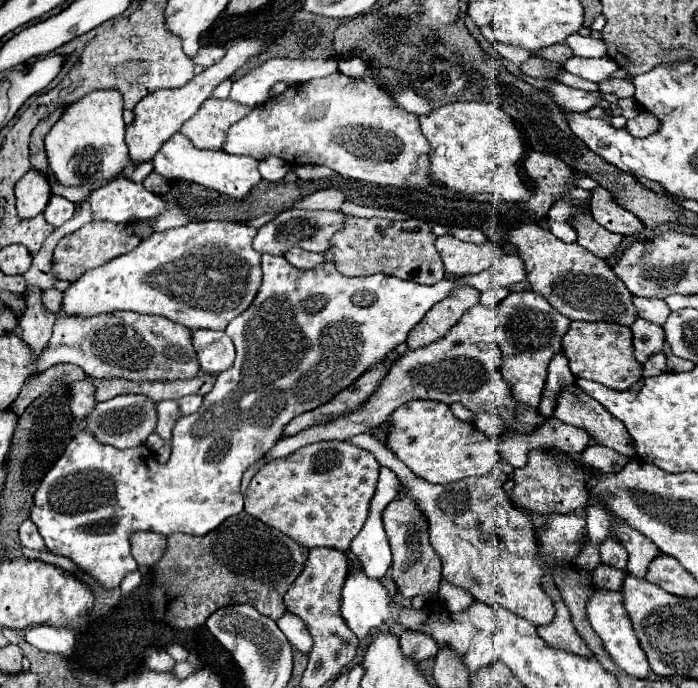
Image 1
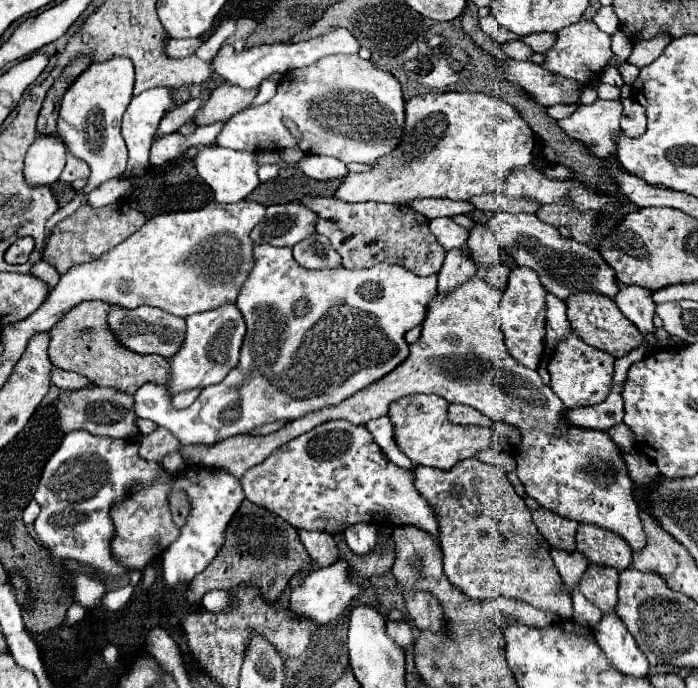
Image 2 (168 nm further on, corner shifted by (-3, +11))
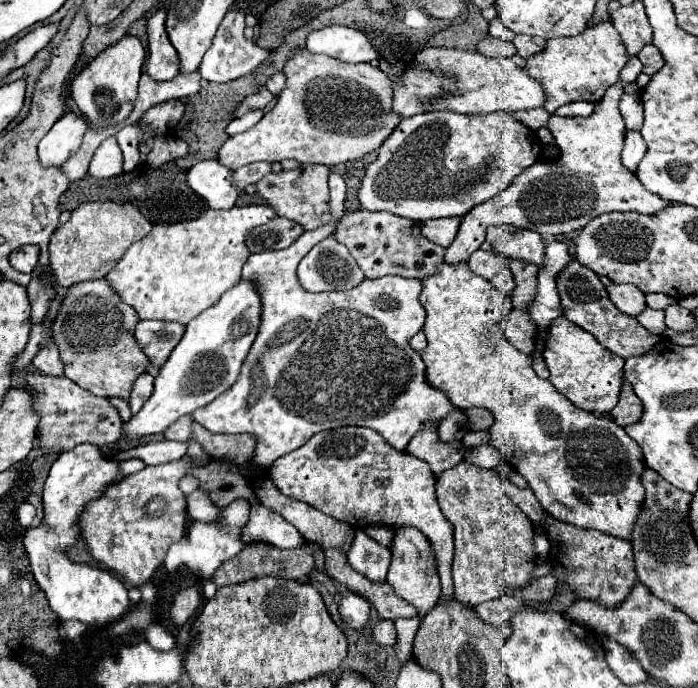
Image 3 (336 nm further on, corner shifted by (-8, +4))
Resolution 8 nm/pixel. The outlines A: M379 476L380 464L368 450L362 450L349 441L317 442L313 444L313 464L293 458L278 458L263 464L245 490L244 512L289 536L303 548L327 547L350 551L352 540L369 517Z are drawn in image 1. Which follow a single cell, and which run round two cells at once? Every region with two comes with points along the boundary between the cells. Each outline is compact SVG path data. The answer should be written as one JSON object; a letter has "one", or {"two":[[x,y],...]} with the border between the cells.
{"A":"one"}

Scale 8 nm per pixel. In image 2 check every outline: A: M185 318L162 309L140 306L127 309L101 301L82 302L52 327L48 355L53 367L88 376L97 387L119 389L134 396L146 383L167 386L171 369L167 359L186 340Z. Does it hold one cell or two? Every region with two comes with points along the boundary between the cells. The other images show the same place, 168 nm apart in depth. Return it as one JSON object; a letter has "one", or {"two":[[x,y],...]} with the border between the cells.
{"A":{"two":[[110,305],[106,313],[106,327],[122,347],[139,354],[160,354],[166,360]]}}

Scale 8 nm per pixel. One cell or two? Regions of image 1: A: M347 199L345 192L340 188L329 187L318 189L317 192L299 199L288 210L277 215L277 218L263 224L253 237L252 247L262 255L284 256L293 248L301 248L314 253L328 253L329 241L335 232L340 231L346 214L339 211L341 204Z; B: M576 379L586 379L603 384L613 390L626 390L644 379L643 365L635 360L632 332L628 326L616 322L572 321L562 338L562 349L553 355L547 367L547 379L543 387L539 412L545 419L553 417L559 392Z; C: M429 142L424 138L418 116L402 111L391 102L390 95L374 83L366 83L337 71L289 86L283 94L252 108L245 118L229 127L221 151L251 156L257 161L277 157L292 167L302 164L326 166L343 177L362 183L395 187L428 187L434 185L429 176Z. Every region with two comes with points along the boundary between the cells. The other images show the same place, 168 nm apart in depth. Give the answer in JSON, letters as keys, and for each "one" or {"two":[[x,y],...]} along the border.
{"A":{"two":[[292,206],[302,209],[333,209],[338,211]]},"B":{"two":[[561,349],[568,359],[569,370],[576,378]]},"C":"one"}

